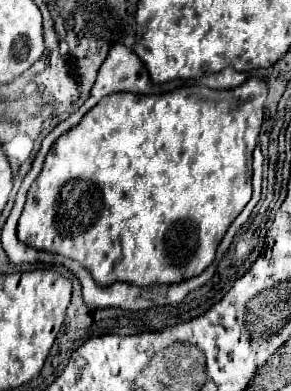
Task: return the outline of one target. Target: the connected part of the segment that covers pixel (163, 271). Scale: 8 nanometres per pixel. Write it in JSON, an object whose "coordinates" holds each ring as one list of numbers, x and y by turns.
{"coordinates":[[257,77,245,81,245,85,239,85,237,89,223,89,223,91,209,91,201,85,195,85,195,87,179,87,163,95,113,93,109,97,103,97,79,121,79,125,69,129,69,133,63,133,53,143,53,149,49,149,49,157,45,159,41,177,37,177,37,181,31,185,27,193,27,203,19,217,19,225,17,225,19,241,35,249,59,253,79,261,81,265,85,265,85,269,89,269,97,285,111,285,117,281,125,281,137,287,145,287,153,283,171,285,171,283,181,283,185,279,197,277,211,265,215,257,215,249,223,239,225,231,251,199,251,153,257,145,257,135,261,131,265,97,267,97,267,83]]}

